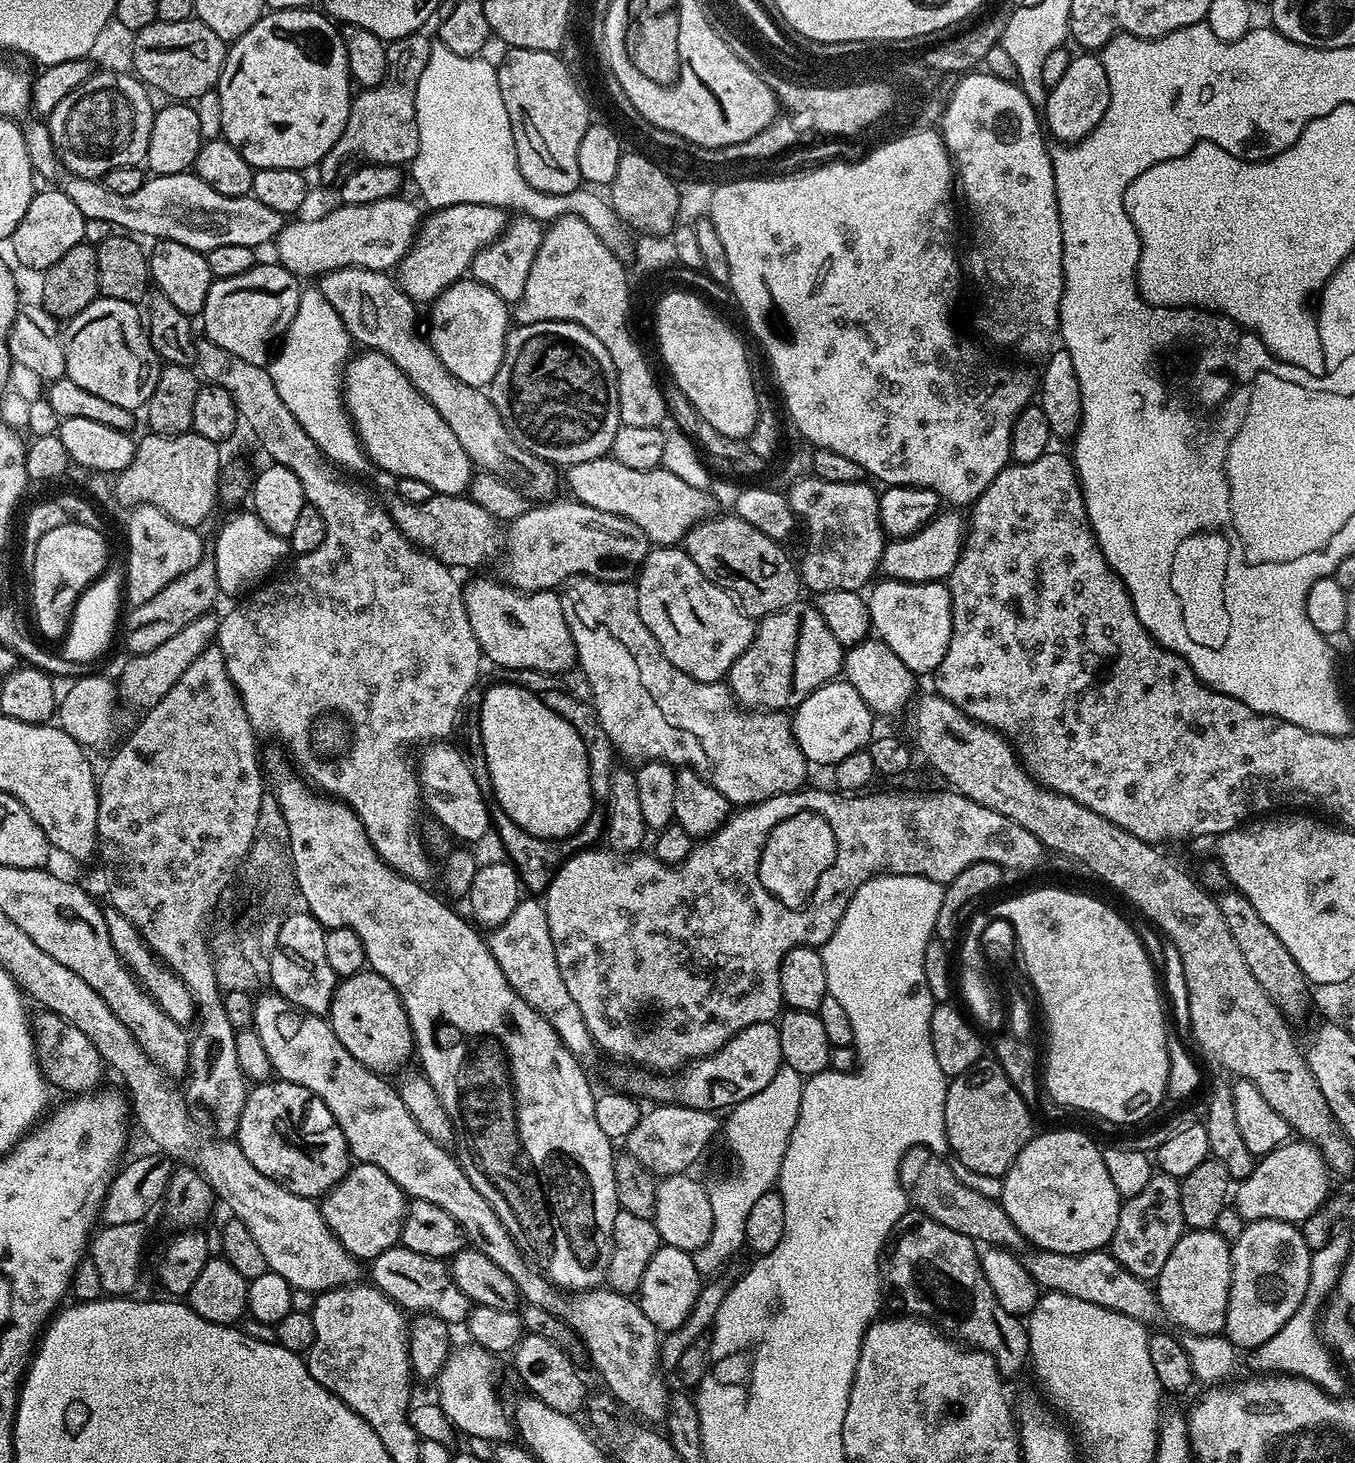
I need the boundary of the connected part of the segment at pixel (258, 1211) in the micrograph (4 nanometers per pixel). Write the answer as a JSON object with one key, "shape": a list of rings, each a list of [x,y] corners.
{"shape":[[[215,1139],[197,1146],[194,1167],[213,1193],[228,1203],[232,1211],[229,1213],[244,1223],[250,1234],[254,1234],[254,1242],[258,1242],[271,1271],[281,1275],[293,1289],[301,1288],[311,1294],[361,1279],[361,1261],[336,1241],[315,1199],[294,1194],[289,1188],[254,1170],[235,1139]]]}

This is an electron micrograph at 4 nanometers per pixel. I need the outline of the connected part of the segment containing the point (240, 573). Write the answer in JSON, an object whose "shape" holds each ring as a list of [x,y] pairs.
{"shape":[[[254,512],[234,515],[219,530],[216,544],[212,549],[221,593],[236,594],[251,589],[257,582],[272,574],[270,572],[289,550],[287,541],[270,531]]]}

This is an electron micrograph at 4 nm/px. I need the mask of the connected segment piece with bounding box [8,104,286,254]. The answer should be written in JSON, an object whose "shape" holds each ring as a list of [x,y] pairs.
{"shape":[[[30,104],[25,106],[24,112],[11,112],[8,118],[15,120],[22,130],[33,171],[54,183],[51,185],[66,194],[87,220],[101,219],[127,233],[180,242],[205,254],[218,246],[246,246],[256,250],[259,244],[271,245],[285,226],[285,213],[262,206],[251,194],[218,194],[218,190],[206,186],[206,182],[191,171],[145,179],[134,194],[111,193],[101,181],[84,179],[65,167],[56,154],[47,123],[32,116]]]}

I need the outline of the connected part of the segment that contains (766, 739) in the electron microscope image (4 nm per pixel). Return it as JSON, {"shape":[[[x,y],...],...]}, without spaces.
{"shape":[[[588,574],[571,576],[564,581],[558,595],[576,647],[579,671],[584,673],[592,692],[590,703],[596,709],[598,722],[602,730],[606,730],[613,749],[635,762],[665,760],[673,766],[693,768],[732,806],[761,804],[763,800],[795,793],[801,787],[799,784],[804,775],[810,771],[810,765],[792,733],[791,719],[780,710],[767,714],[742,710],[727,683],[698,682],[690,678],[690,674],[675,668],[664,657],[654,634],[646,630],[638,614],[635,587],[631,583],[607,584],[604,580],[592,579],[596,578]]]}

